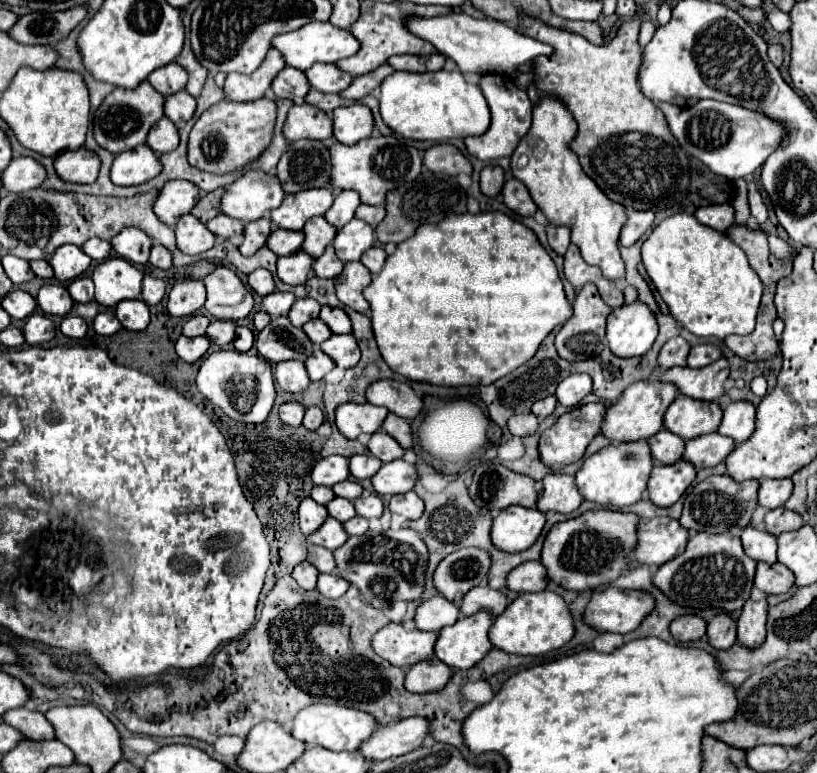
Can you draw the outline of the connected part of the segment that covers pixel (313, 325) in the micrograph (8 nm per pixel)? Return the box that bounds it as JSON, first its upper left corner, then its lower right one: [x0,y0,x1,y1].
[302,318,330,344]

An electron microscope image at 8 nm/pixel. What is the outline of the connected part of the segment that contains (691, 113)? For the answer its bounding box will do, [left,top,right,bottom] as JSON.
[655,100,784,180]

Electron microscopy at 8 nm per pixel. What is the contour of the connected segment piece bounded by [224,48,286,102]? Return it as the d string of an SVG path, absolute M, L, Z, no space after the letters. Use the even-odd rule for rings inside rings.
M270 48L266 60L262 62L262 66L256 72L252 72L252 74L230 72L226 82L224 82L224 94L226 94L228 100L236 100L236 102L258 100L266 94L274 76L282 68L286 68L286 62L282 60L282 54L276 48Z

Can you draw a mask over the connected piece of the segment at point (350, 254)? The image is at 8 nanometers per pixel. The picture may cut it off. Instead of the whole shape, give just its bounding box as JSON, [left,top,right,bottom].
[332,218,374,262]

